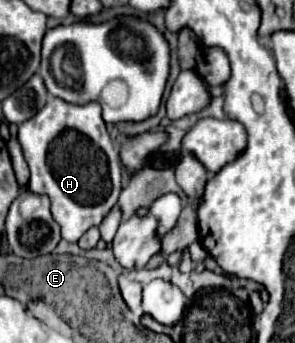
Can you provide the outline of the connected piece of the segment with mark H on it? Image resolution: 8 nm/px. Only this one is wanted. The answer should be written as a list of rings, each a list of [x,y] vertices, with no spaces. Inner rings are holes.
[[[50,97],[42,111],[20,125],[18,141],[32,173],[28,189],[50,197],[54,221],[62,227],[62,239],[78,241],[90,227],[100,225],[118,203],[122,167],[98,103],[74,105]]]

